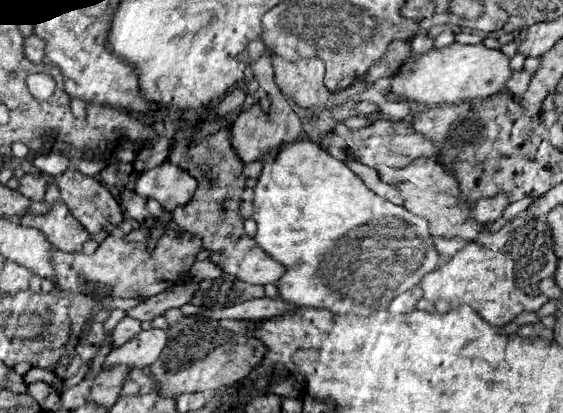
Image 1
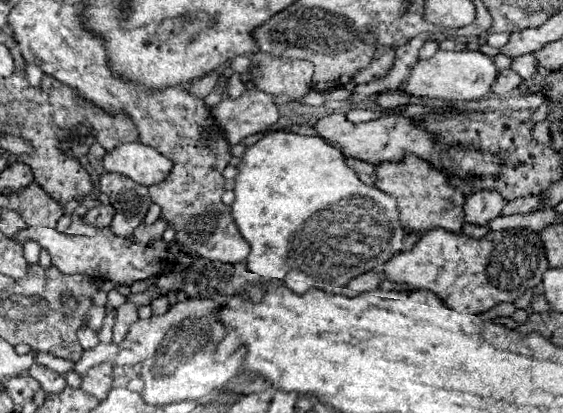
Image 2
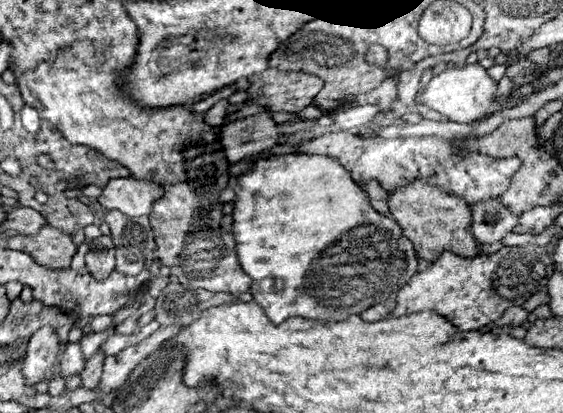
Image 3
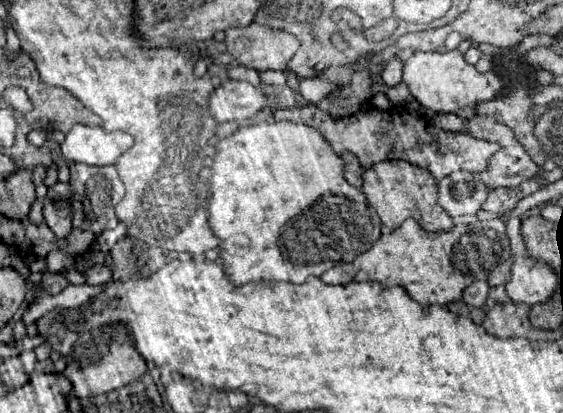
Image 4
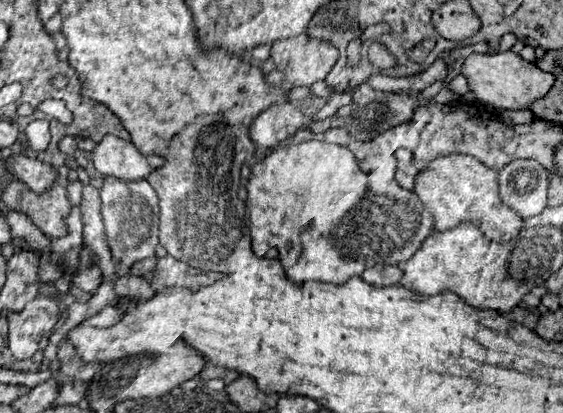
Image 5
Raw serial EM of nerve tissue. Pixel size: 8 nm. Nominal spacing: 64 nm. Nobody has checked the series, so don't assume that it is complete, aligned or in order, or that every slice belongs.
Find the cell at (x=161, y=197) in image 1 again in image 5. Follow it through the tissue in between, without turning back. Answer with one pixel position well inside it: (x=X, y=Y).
(x=115, y=158)

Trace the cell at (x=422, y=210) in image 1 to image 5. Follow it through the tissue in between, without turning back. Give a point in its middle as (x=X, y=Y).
(x=456, y=188)

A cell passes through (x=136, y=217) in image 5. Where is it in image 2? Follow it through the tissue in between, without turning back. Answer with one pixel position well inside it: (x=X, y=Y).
(x=132, y=200)

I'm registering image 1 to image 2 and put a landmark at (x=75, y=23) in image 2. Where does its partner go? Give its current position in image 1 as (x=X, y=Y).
(x=117, y=45)

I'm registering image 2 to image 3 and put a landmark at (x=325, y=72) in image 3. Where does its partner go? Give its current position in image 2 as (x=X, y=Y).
(x=317, y=51)

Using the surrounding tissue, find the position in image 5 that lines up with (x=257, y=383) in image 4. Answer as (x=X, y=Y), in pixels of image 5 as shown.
(x=318, y=384)

